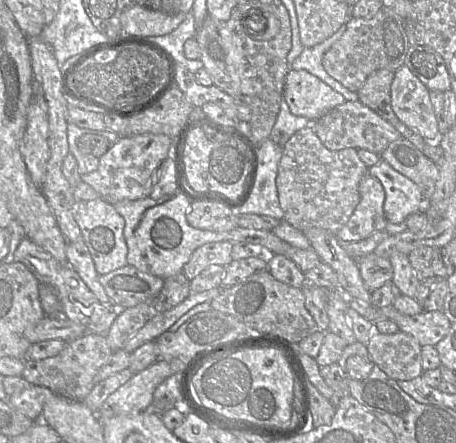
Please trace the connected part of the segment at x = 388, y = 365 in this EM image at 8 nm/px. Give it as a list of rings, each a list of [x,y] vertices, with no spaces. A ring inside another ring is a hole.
[[[374,331],[365,346],[374,364],[395,381],[409,381],[424,372],[421,365],[422,346],[409,334]]]

